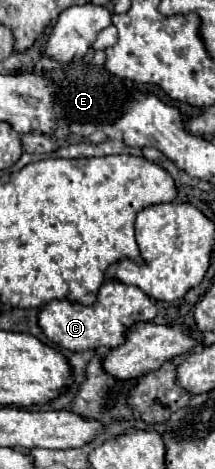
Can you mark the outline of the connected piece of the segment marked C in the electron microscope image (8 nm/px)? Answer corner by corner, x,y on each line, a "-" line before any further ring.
105,281
99,289
97,301
89,307
71,301
49,301
39,311
39,327
55,345
69,351
89,349
115,349
123,343
123,335
135,323
147,323
157,315
155,301
149,299
139,287
123,285
119,281

